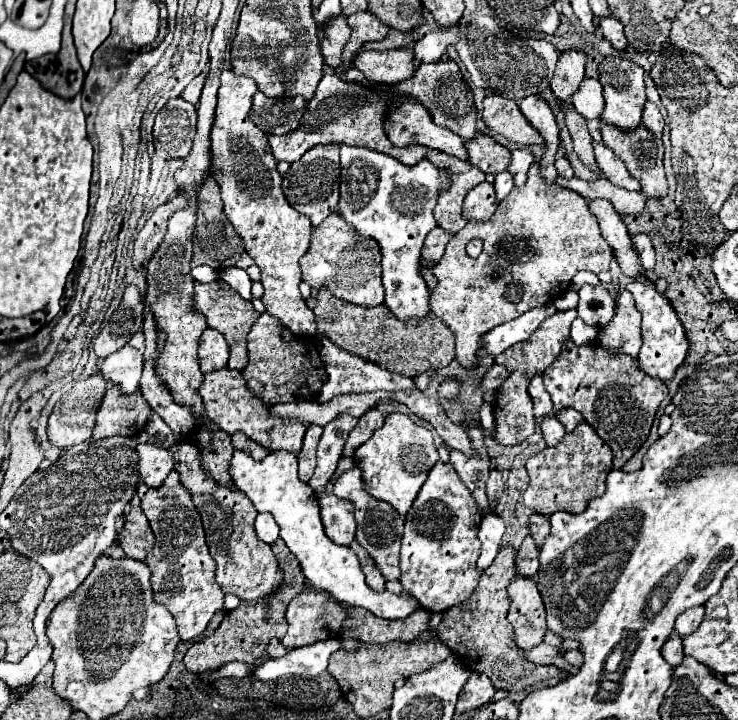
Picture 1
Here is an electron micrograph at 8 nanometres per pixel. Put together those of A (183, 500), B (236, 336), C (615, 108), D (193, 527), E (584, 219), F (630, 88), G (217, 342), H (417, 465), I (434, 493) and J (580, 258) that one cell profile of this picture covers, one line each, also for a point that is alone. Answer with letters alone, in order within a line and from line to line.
A D
B
C F
E J
G
H
I

